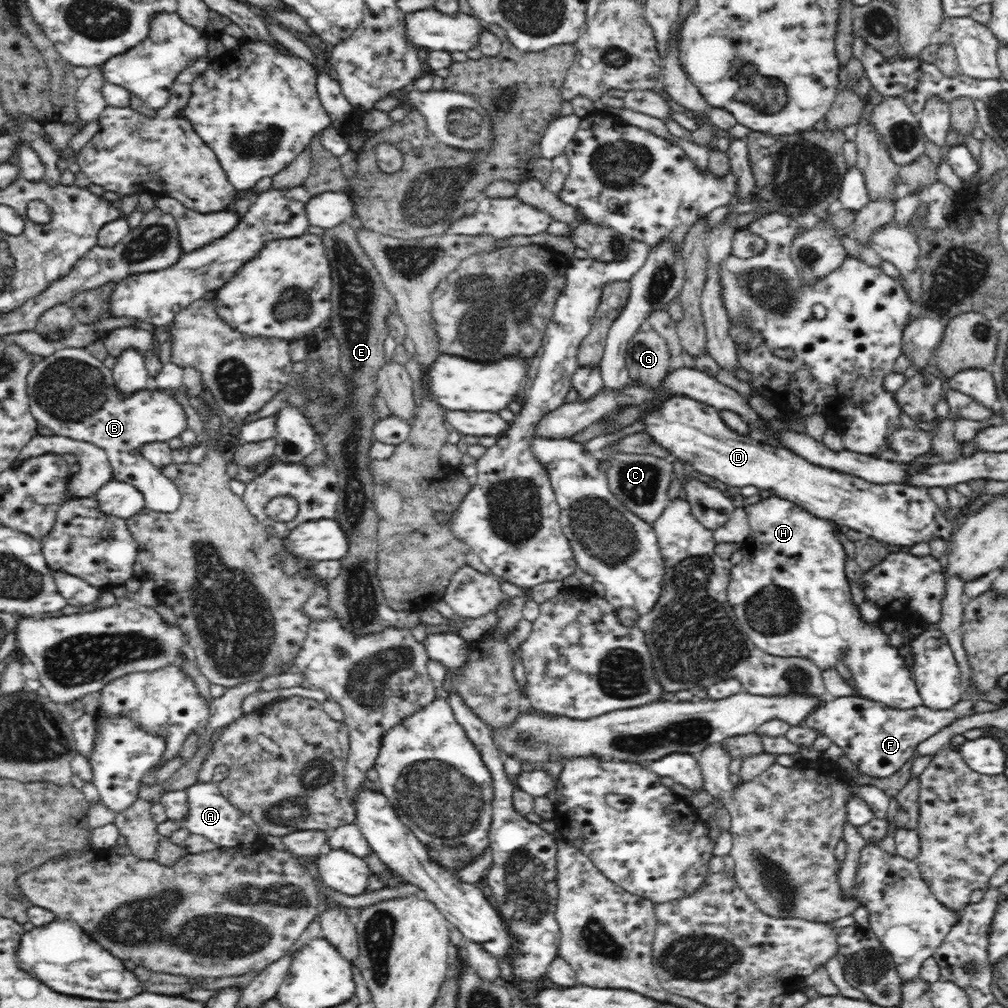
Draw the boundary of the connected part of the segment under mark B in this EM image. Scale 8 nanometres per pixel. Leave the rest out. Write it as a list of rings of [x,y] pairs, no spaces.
[[[63,347],[52,355],[34,362],[32,370],[26,376],[26,388],[28,388],[28,397],[30,397],[30,410],[40,428],[46,426],[56,436],[91,442],[102,448],[112,465],[112,479],[126,481],[138,488],[144,495],[146,511],[174,512],[178,510],[181,502],[181,492],[178,487],[164,474],[162,467],[154,466],[140,453],[140,448],[144,444],[156,441],[168,442],[180,436],[188,428],[184,408],[169,395],[168,391],[157,389],[146,391],[142,388],[130,396],[123,396],[116,390],[112,371],[88,350],[78,347]]]

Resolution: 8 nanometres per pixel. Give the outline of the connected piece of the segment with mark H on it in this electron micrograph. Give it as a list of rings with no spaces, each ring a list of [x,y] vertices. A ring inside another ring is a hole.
[[[774,494],[771,497],[761,499],[756,504],[743,505],[742,507],[746,511],[748,523],[750,523],[750,534],[741,542],[742,560],[738,564],[734,564],[730,569],[727,597],[728,602],[732,605],[733,611],[735,612],[737,625],[742,628],[742,631],[752,641],[755,647],[760,648],[763,652],[772,656],[810,659],[822,671],[832,669],[836,665],[840,655],[844,654],[844,657],[846,657],[844,664],[852,673],[853,681],[855,682],[856,689],[860,692],[860,697],[875,700],[876,703],[882,703],[886,707],[896,708],[898,710],[910,710],[922,706],[922,698],[918,693],[915,681],[910,678],[910,668],[906,666],[905,658],[900,655],[899,648],[894,648],[894,646],[888,644],[888,635],[882,631],[880,624],[864,623],[862,617],[860,617],[858,605],[852,601],[850,581],[848,581],[849,579],[846,577],[846,573],[844,573],[844,564],[846,564],[847,555],[842,541],[838,538],[838,526],[832,521],[814,516],[796,503],[780,498]]]

